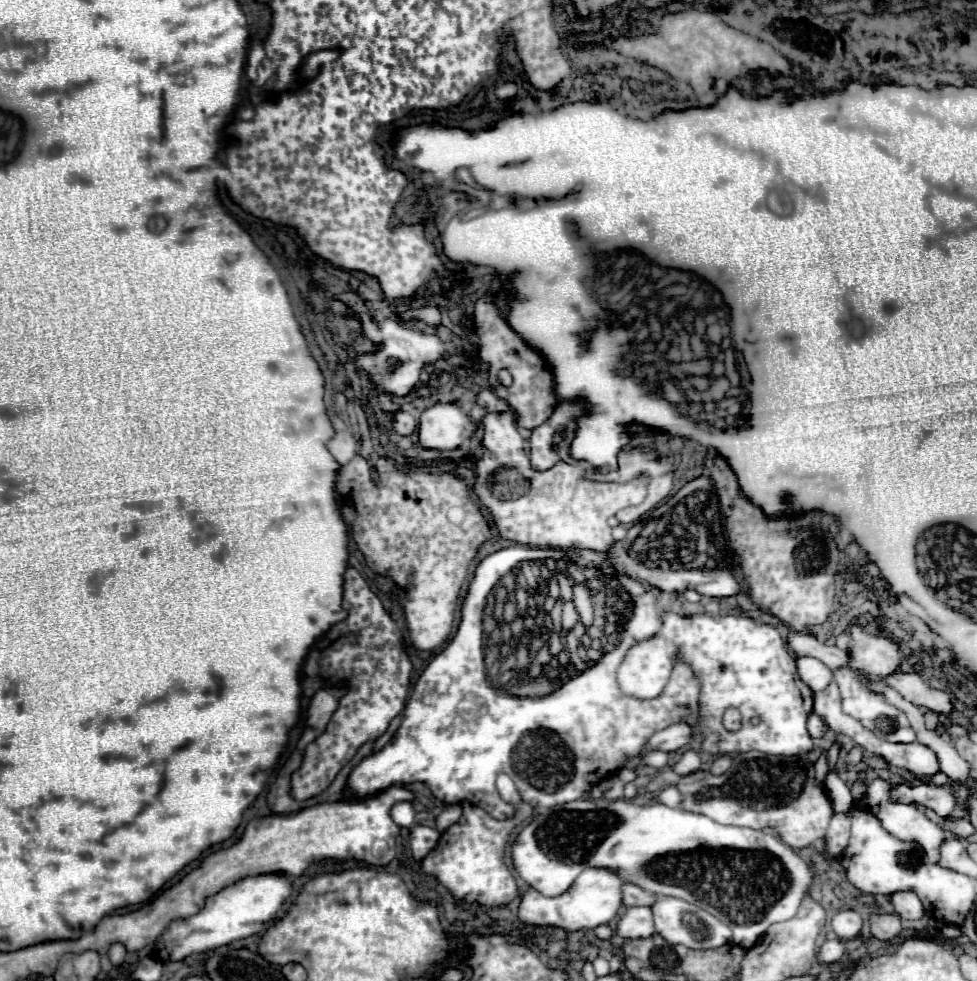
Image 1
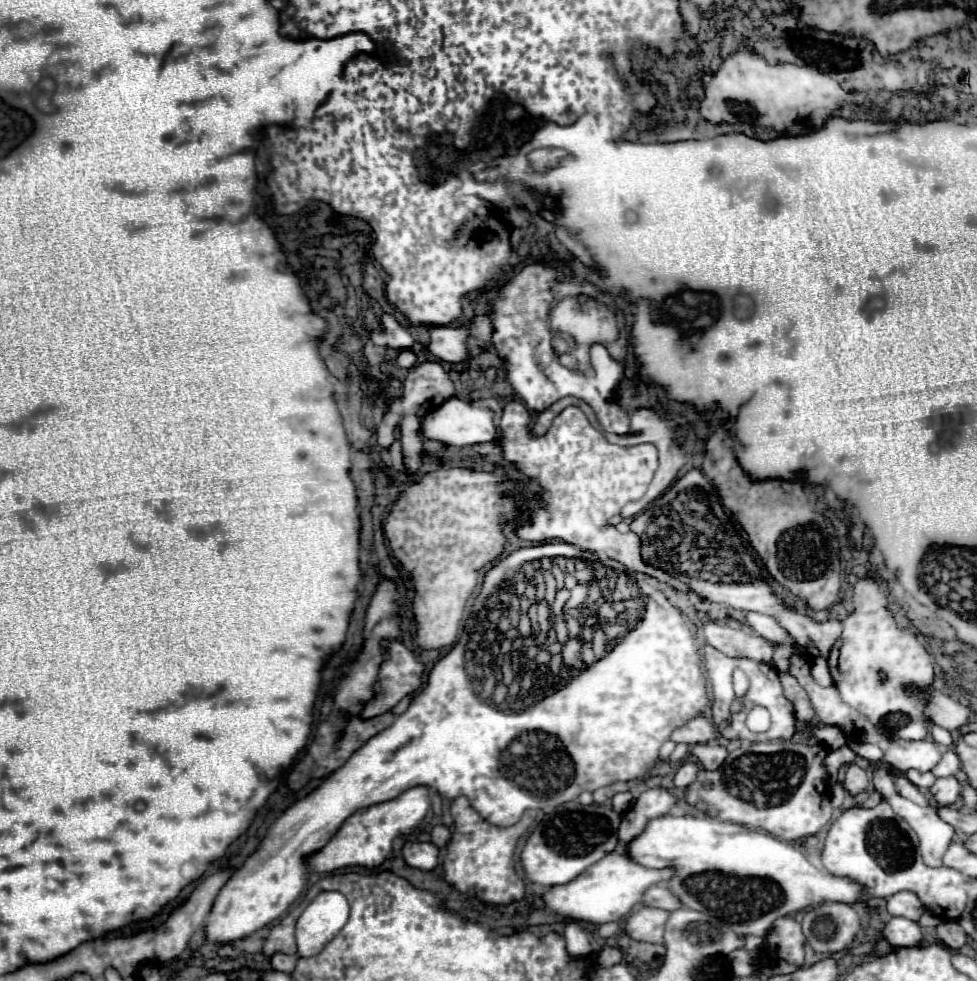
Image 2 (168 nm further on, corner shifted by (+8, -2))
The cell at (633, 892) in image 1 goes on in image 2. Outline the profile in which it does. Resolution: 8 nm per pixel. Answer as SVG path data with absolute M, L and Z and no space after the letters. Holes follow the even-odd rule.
M650 886L644 896L642 896L642 904L644 906L652 906L652 908L662 908L662 910L676 910L680 908L680 902L670 894L670 890L666 886Z

